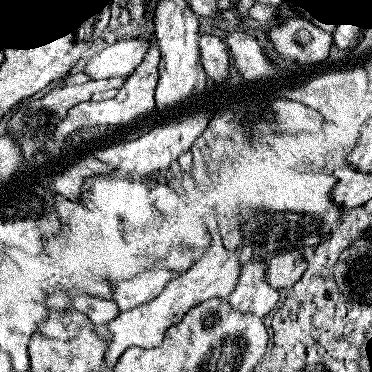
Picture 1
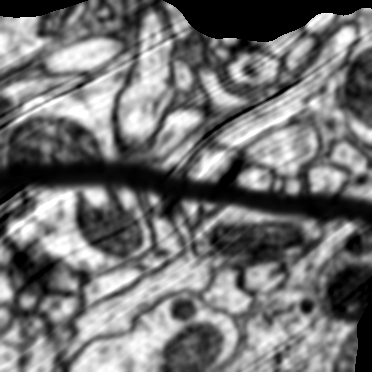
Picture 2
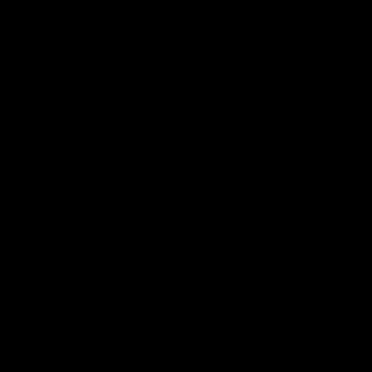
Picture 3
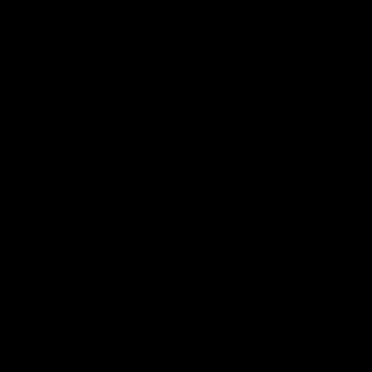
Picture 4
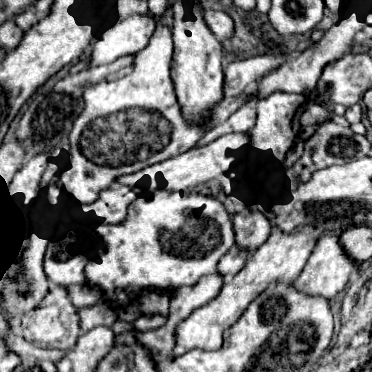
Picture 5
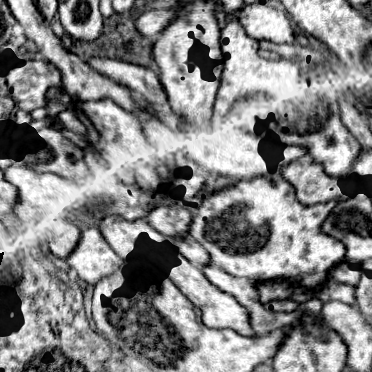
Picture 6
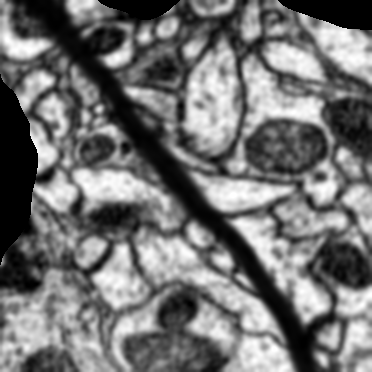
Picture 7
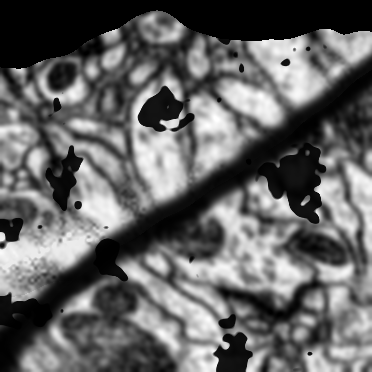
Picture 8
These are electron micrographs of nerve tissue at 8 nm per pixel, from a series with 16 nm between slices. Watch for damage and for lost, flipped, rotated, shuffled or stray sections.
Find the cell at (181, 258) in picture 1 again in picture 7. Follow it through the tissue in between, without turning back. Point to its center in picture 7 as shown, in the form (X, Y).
(220, 258)

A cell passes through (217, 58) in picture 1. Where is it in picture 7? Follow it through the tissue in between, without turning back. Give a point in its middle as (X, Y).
(191, 51)

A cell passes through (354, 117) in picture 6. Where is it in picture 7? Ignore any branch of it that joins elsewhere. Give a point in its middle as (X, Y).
(346, 162)

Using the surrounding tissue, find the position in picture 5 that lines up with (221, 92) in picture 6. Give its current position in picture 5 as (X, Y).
(171, 100)

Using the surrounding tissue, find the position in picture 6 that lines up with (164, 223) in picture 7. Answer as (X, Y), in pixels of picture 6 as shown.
(130, 213)

